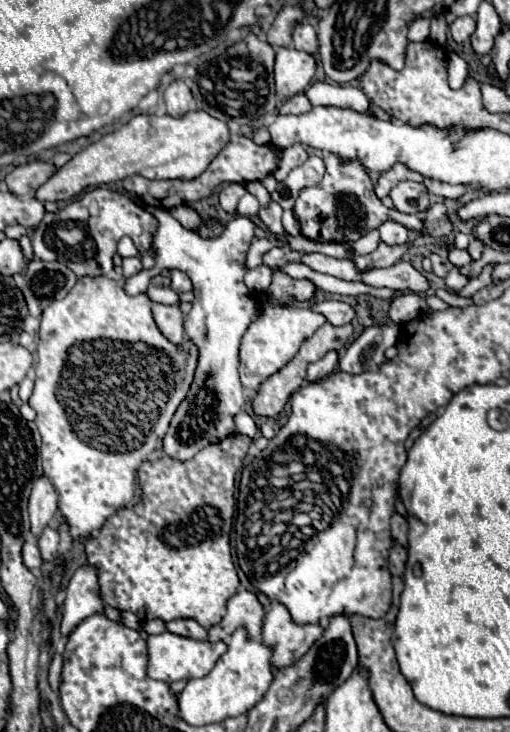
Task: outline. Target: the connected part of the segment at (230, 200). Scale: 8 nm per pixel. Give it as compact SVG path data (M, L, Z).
M227 184L221 194L219 194L219 202L221 202L221 208L229 214L235 214L235 208L237 208L237 202L239 198L245 194L245 186L243 184Z

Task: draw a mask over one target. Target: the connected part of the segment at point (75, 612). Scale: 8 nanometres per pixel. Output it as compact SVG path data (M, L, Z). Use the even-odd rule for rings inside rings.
M83 564L73 578L69 580L69 592L65 598L63 618L61 618L61 636L67 638L87 616L103 612L105 602L99 592L97 568Z

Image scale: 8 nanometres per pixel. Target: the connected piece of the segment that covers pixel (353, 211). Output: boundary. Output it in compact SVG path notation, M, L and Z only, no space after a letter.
M321 152L319 156L325 162L325 176L317 186L303 188L293 208L293 214L305 238L315 240L315 242L337 242L337 244L355 242L367 232L379 228L387 220L393 220L413 232L423 230L423 218L409 216L399 210L383 206L383 202L373 192L373 182L369 180L365 168L357 160L343 162L335 154L329 154L329 152Z

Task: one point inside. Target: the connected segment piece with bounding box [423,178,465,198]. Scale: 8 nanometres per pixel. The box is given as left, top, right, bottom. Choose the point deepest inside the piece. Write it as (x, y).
(440, 188)

